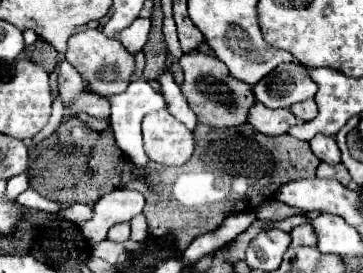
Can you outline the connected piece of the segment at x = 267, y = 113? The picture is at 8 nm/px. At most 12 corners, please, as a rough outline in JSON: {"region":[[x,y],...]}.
{"region":[[260,102],[250,108],[248,122],[266,136],[280,136],[298,124],[294,114],[272,110]]}

